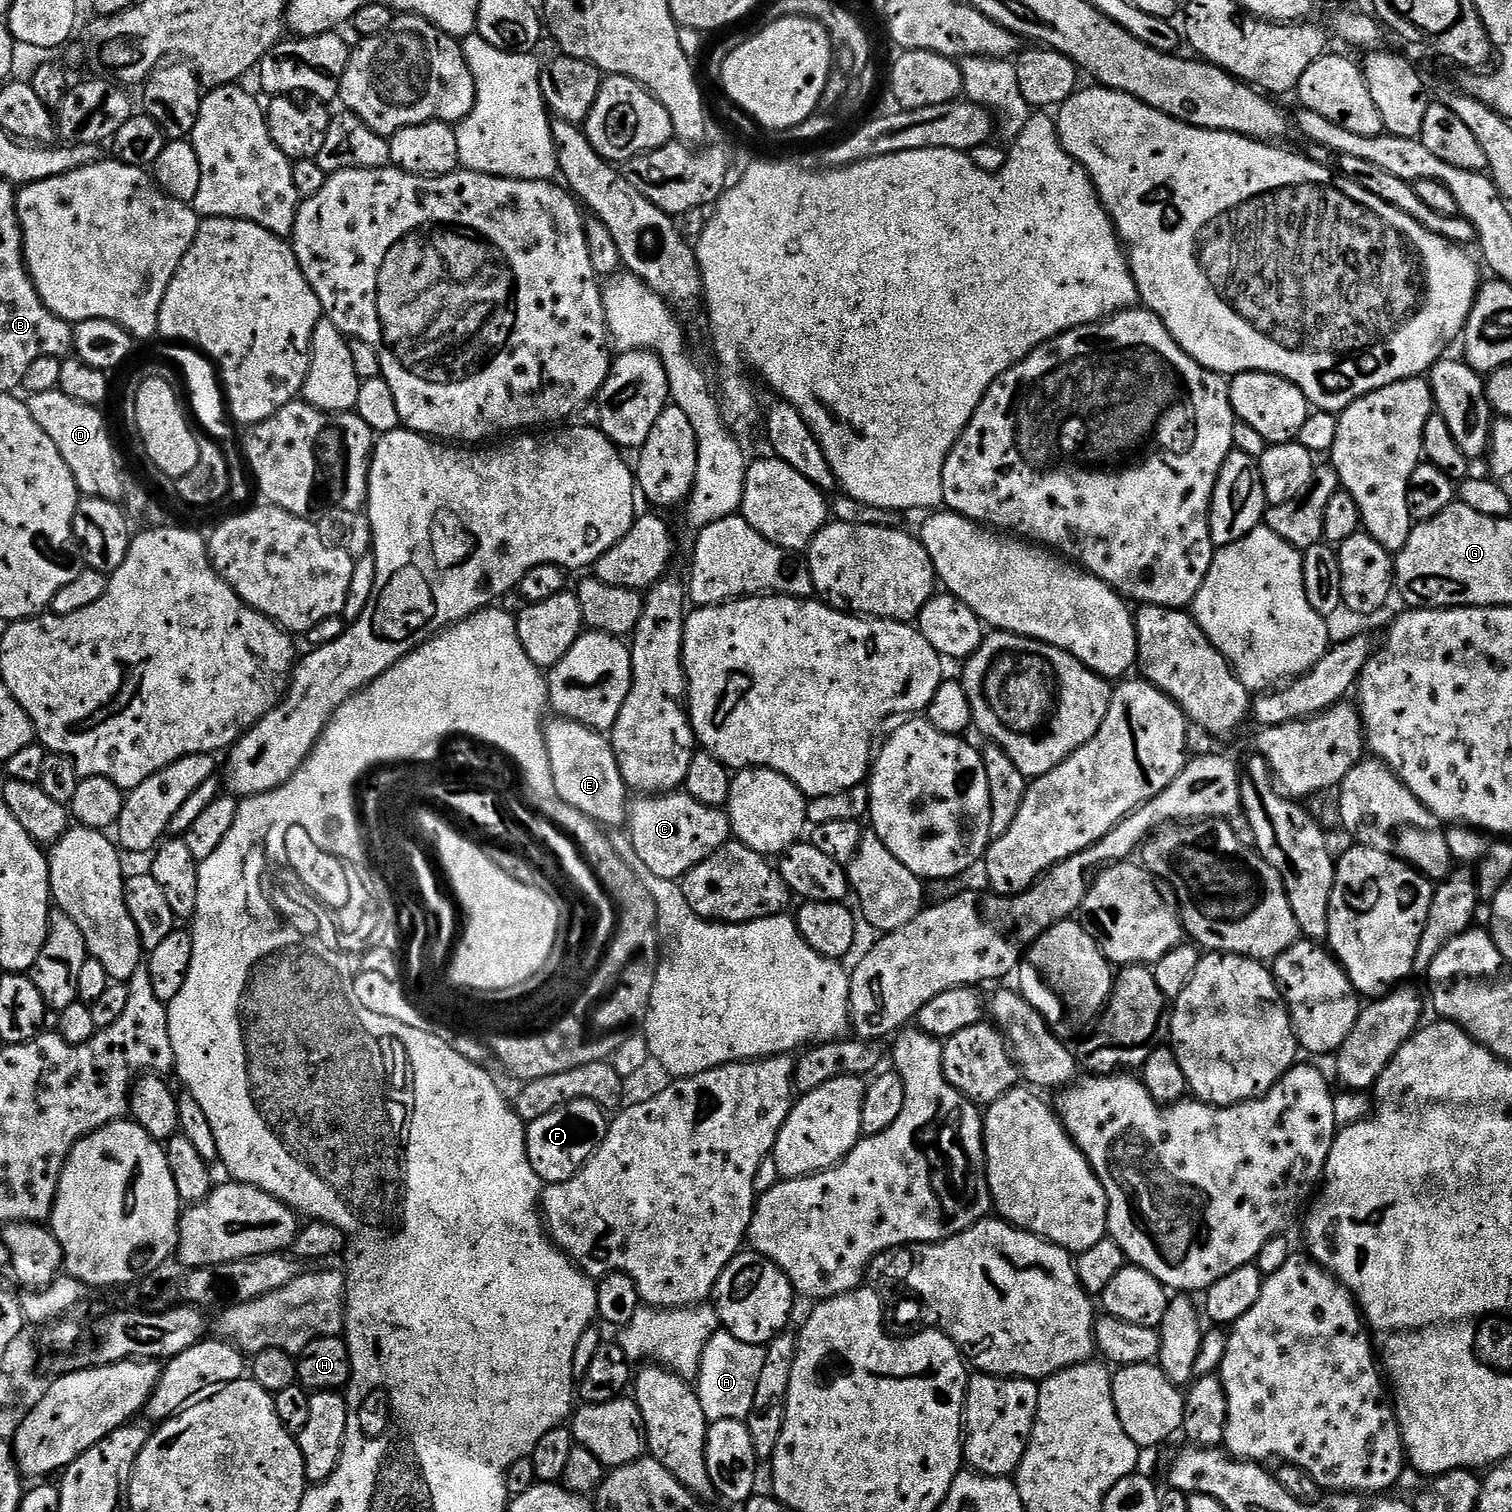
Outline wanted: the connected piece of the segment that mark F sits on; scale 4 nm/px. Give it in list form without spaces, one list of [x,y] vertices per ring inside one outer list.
[[[575,1100],[550,1110],[550,1114],[538,1118],[526,1128],[526,1150],[534,1174],[545,1184],[566,1182],[578,1174],[578,1170],[595,1154],[608,1133],[610,1123],[605,1109],[592,1100]]]

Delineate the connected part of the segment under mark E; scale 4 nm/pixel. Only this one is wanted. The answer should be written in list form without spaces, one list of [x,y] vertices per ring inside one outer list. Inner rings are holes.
[[[552,718],[547,721],[544,741],[550,770],[554,774],[556,795],[605,829],[623,829],[628,819],[630,789],[618,770],[609,737],[573,720]]]

